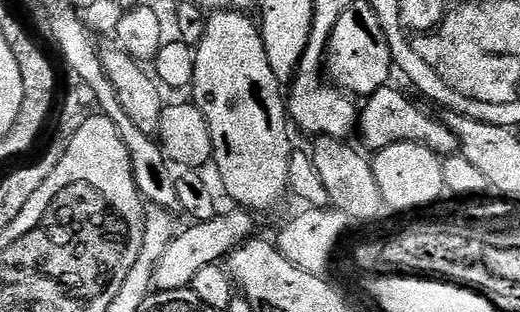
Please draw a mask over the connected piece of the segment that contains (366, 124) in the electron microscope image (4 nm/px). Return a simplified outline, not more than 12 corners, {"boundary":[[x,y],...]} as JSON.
{"boundary":[[390,84],[361,103],[361,145],[419,142],[453,155],[458,138]]}

